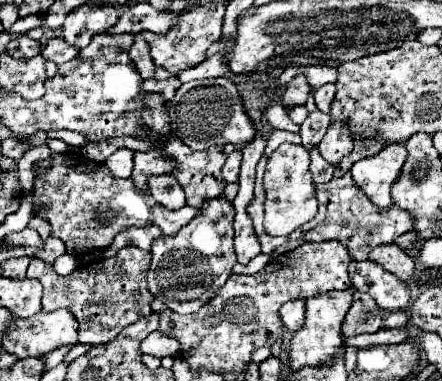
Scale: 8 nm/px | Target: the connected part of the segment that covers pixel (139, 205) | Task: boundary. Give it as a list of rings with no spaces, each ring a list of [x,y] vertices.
[[[53,154],[53,166],[35,180],[33,188],[33,212],[47,220],[53,228],[51,236],[61,238],[67,246],[67,254],[85,256],[91,250],[103,250],[111,244],[117,232],[131,226],[155,224],[163,234],[177,234],[195,214],[195,208],[183,206],[181,210],[167,210],[149,192],[141,192],[131,178],[117,180],[109,176],[105,164],[95,164],[83,154]]]

